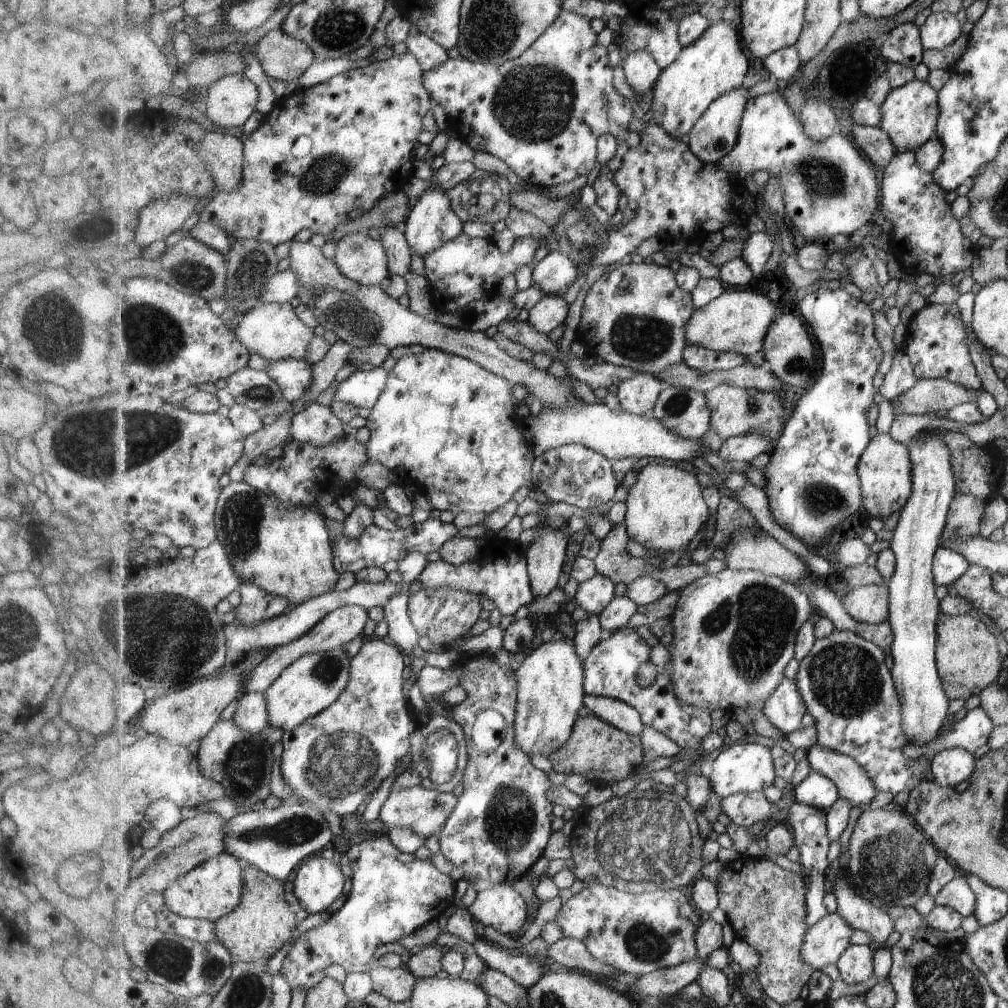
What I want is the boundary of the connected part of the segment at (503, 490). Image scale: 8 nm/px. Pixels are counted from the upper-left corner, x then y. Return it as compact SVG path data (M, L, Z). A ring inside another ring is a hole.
M425 349L418 355L405 356L397 361L390 371L386 390L381 394L375 407L371 408L372 412L367 418L366 427L371 434L370 439L366 442L369 460L371 463L382 463L396 474L405 474L411 477L413 482L417 482L419 486L424 486L429 502L439 512L452 513L453 515L460 512L471 514L483 512L483 514L489 515L513 500L515 492L522 486L533 487L533 464L537 457L533 454L531 445L525 440L523 422L517 416L517 404L519 403L518 399L513 396L513 384L509 383L509 380L496 376L495 373L489 372L488 369L476 364L475 361L436 349Z

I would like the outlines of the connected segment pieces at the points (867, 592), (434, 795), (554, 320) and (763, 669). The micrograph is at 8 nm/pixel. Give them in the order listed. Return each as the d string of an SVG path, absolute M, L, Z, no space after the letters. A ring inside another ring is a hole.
M871 584L852 589L843 599L847 613L855 620L879 625L889 619L888 584Z
M420 785L414 788L401 788L401 790L397 788L397 790L391 790L389 797L385 799L378 820L384 824L386 831L393 828L409 828L421 834L423 838L429 838L429 836L439 838L447 818L451 816L457 804L458 797L454 793L441 793Z
M547 294L528 312L528 322L542 334L549 334L557 326L565 325L569 316L569 304L561 296Z
M728 567L717 574L701 576L699 580L695 580L695 582L691 582L682 590L679 590L678 594L679 600L671 616L673 628L675 628L675 634L673 634L675 640L668 648L670 659L662 668L662 672L667 673L671 678L672 684L675 684L677 696L685 704L695 706L695 708L703 708L703 710L709 710L709 712L715 712L715 710L719 709L729 711L733 708L754 708L763 712L769 696L772 696L773 692L776 692L777 688L780 688L781 684L786 680L785 674L783 674L785 668L789 666L791 660L796 659L796 639L801 628L809 621L809 618L815 616L816 609L809 600L809 596L799 586L785 581L783 578L766 576L760 571L735 571Z

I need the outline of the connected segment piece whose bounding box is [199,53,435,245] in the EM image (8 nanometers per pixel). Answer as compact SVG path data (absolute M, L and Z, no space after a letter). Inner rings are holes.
M397 54L388 60L375 60L370 66L360 67L349 70L348 72L339 74L331 78L328 82L313 86L308 90L298 89L286 99L279 100L275 109L268 115L267 122L261 124L261 128L257 128L253 134L244 134L241 140L244 141L244 168L243 182L239 186L237 192L217 191L217 194L210 200L205 208L201 209L200 222L213 222L216 226L227 230L227 234L234 240L248 239L259 240L273 245L285 244L291 242L297 237L299 232L304 229L311 230L314 234L320 234L326 241L333 241L333 234L341 224L347 220L356 220L359 216L364 216L367 212L372 212L377 204L384 200L389 192L402 191L404 185L414 177L416 169L416 145L419 134L423 132L423 120L425 116L432 111L434 107L433 96L425 87L424 69L421 62L412 54ZM301 136L307 136L312 141L312 149L304 158L293 156L291 148L295 146L295 140L299 140Z

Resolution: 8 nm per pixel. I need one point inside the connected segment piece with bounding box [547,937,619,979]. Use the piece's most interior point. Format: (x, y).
(569, 952)

